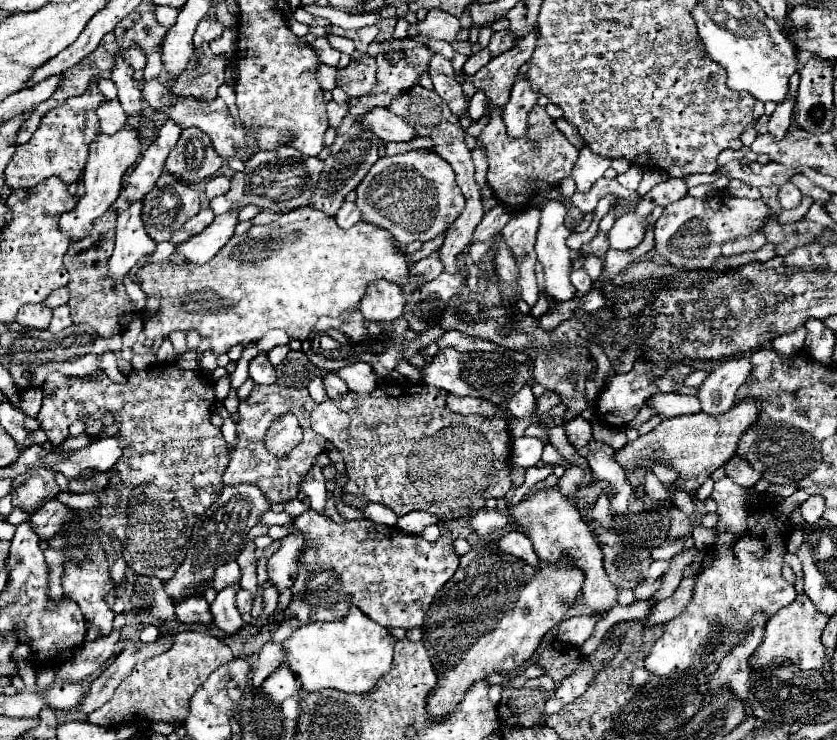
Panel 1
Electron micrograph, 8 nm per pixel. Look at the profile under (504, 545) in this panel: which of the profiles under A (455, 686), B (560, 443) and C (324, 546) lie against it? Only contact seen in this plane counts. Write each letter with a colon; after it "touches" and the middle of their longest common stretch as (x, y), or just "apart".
A: touches (518, 557)
B: apart
C: apart

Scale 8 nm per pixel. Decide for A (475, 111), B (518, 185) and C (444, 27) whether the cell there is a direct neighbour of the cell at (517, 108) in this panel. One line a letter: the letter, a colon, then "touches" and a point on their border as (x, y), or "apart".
A: apart
B: touches (525, 129)
C: apart

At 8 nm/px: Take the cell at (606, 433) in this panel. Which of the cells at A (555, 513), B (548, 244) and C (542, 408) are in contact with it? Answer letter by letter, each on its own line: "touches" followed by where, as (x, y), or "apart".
A: apart
B: apart
C: apart

